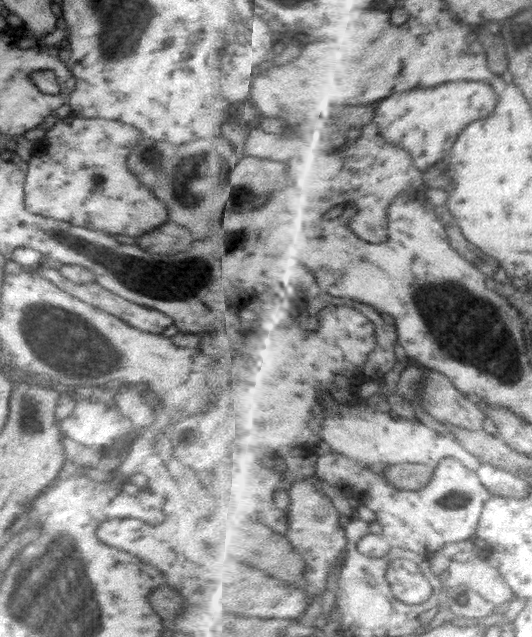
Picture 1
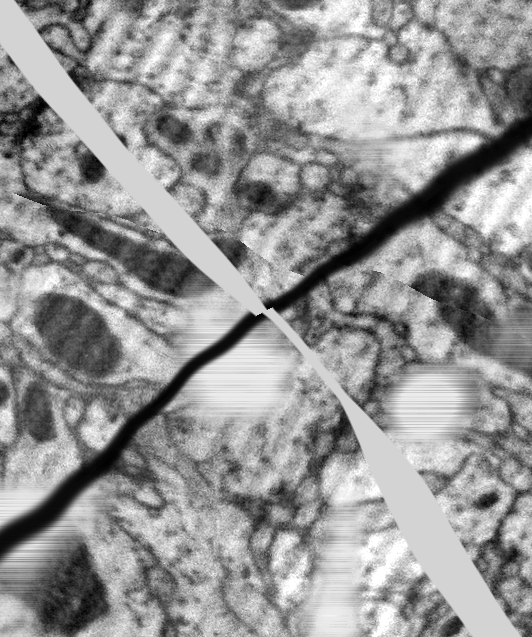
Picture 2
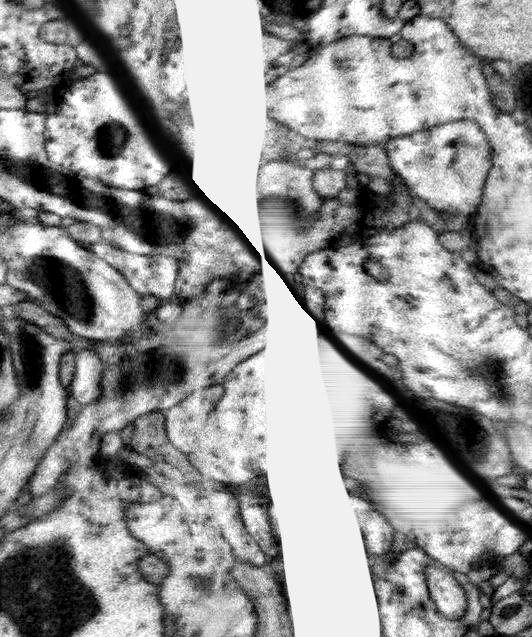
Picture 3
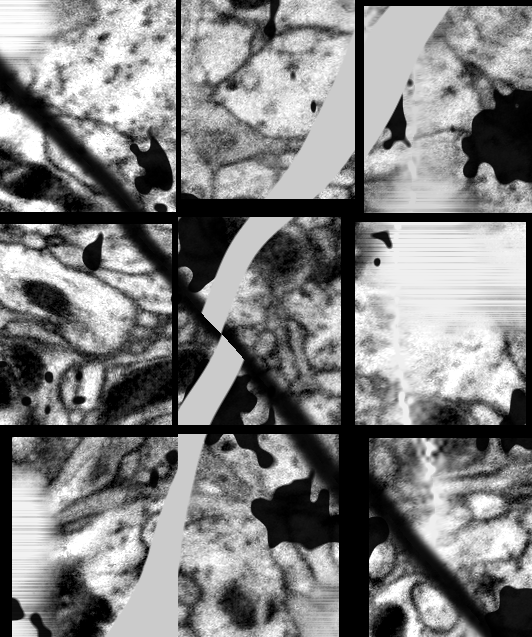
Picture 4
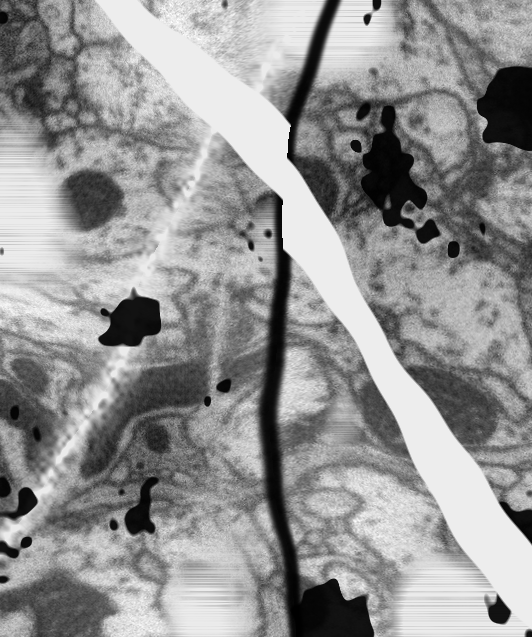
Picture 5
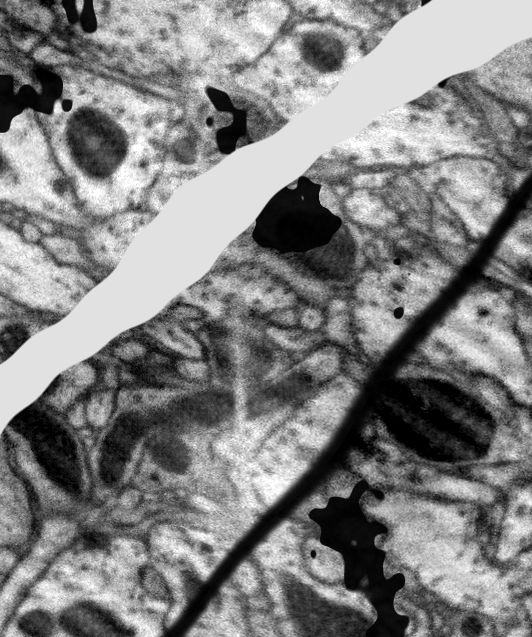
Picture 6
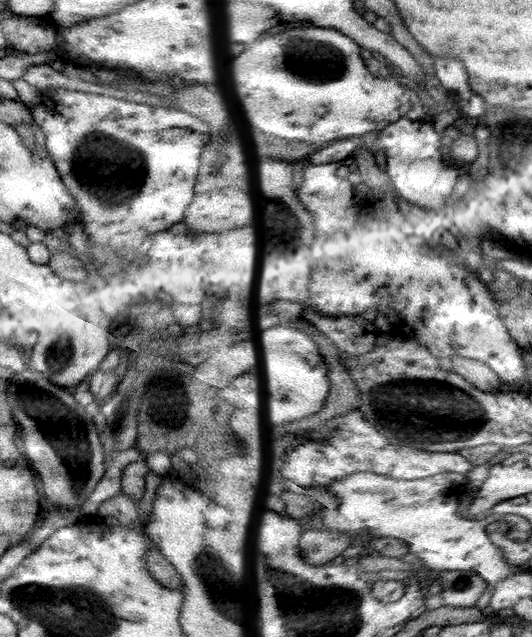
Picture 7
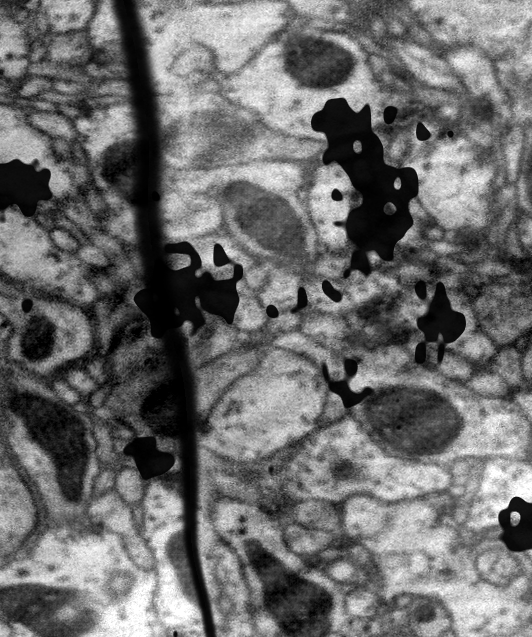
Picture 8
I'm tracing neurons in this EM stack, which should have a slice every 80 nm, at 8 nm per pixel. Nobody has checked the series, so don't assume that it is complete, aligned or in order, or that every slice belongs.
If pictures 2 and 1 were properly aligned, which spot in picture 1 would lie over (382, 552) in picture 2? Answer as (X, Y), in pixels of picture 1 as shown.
(402, 512)

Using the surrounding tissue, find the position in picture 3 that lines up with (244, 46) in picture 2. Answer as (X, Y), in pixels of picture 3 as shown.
(173, 78)

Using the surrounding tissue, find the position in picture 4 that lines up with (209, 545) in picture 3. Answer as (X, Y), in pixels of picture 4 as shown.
(255, 567)

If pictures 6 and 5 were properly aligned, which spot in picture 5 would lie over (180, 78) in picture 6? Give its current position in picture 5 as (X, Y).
(165, 125)

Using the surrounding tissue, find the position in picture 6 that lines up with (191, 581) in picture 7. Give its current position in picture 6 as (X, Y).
(169, 587)

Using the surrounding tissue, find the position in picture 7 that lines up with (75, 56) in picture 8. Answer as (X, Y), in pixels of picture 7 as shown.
(38, 39)

